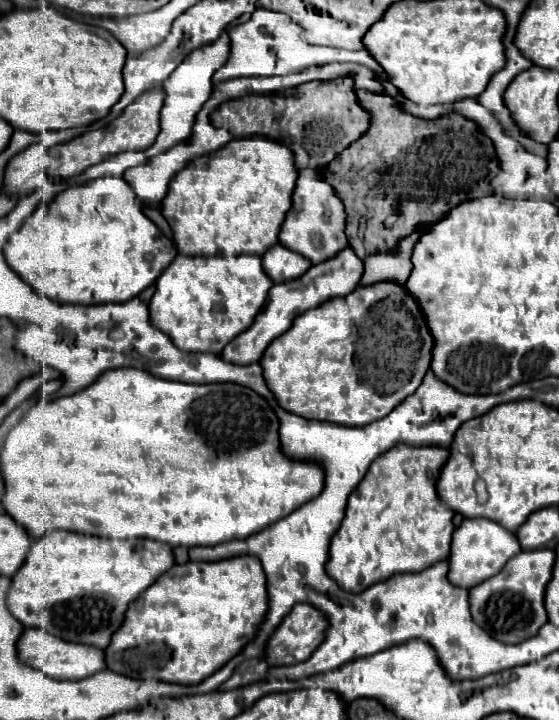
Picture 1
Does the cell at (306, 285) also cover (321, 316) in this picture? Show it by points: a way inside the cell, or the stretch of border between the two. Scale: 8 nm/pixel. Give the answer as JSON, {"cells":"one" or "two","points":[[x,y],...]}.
{"cells":"two","points":[[285,332],[291,328],[297,316],[301,316],[301,314],[317,308],[317,306],[329,300],[337,299],[339,296],[348,296],[353,290]]}

